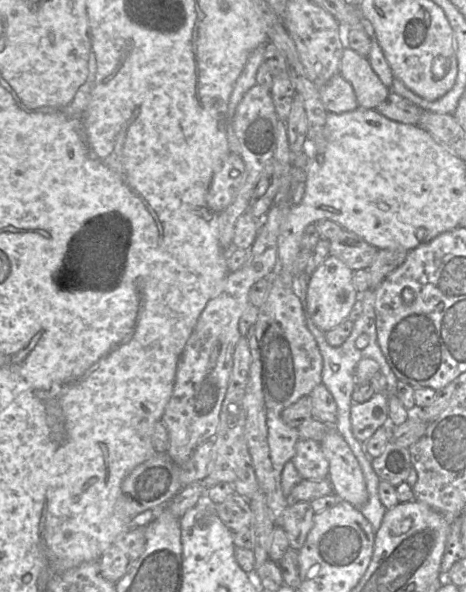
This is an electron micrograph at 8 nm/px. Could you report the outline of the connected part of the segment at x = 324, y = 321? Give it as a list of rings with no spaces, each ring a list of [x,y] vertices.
[[[329,255],[309,276],[306,294],[307,314],[324,333],[347,319],[358,299],[358,292],[352,283],[352,274],[353,271],[340,259]]]

